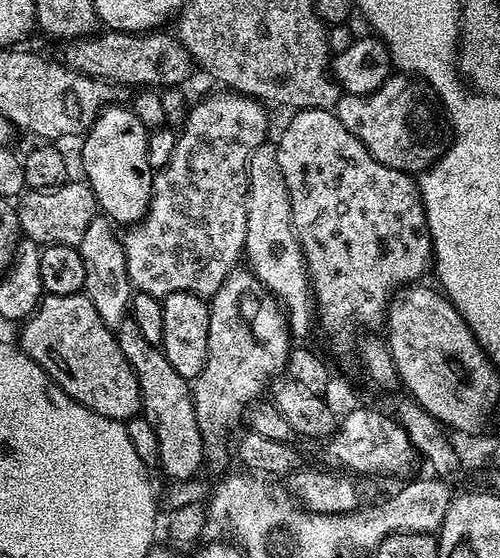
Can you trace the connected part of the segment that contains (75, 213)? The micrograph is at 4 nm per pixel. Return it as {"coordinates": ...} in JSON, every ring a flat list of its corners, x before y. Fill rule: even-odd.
{"coordinates":[[69,181,60,187,45,191,25,190,24,194,19,196,16,207,16,216,20,222,23,238,32,239,44,247,66,245,79,248,87,226,98,215,94,193,88,188,87,182,79,182]]}

